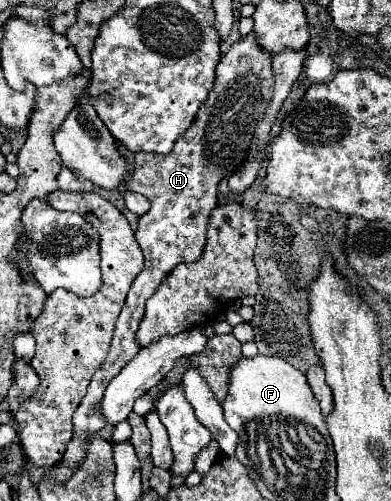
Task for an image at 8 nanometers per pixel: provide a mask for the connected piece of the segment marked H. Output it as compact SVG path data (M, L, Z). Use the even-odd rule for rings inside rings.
M253 31L249 35L245 35L243 39L239 39L221 57L221 61L217 65L215 85L213 85L207 101L201 105L201 109L199 109L195 121L191 123L191 127L179 137L179 141L175 141L175 149L171 153L167 153L167 155L161 155L161 153L135 153L135 169L133 169L131 177L127 179L127 189L137 191L137 193L145 195L151 201L151 209L139 219L139 227L137 227L137 233L135 233L135 239L137 239L137 243L139 243L139 247L143 249L143 255L145 255L145 267L135 277L135 281L133 281L133 285L129 289L127 301L125 301L125 305L121 309L121 315L117 319L117 325L115 325L115 331L113 331L113 341L111 341L111 353L107 355L107 359L101 365L101 369L97 369L97 373L93 375L91 385L87 389L87 395L83 397L79 409L75 411L75 417L73 417L75 435L73 435L73 439L71 439L71 443L69 443L69 447L65 451L65 457L61 459L61 463L57 463L55 467L47 469L43 479L65 483L79 469L79 465L83 463L83 459L87 455L89 439L97 431L101 431L103 425L105 425L105 421L99 417L99 401L103 397L103 389L123 369L123 365L129 363L139 351L139 345L135 345L133 333L137 331L139 319L145 313L145 301L155 293L155 289L161 283L161 279L175 265L197 261L197 257L203 255L205 231L207 231L207 225L209 225L209 217L211 217L211 211L217 207L217 185L219 185L219 181L231 177L231 173L235 173L235 169L241 169L243 163L247 161L249 151L253 149L253 143L255 143L255 125L257 125L259 117L263 117L263 111L267 111L267 101L271 101L271 85L275 85L275 75L271 73L271 61L273 61L273 53L267 53L257 43L257 37L255 37Z

